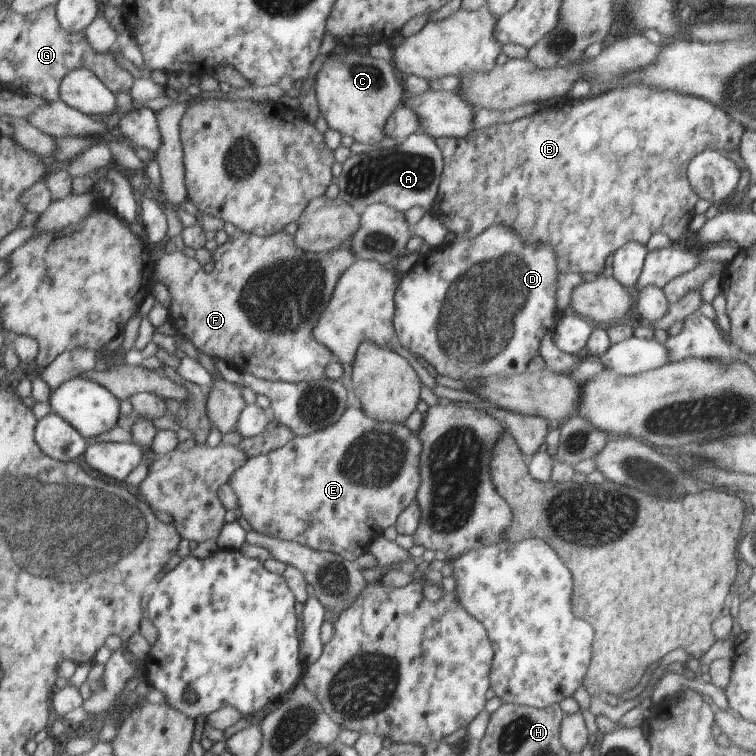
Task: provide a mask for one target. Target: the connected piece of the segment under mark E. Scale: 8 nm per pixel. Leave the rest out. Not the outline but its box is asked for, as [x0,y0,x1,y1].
[228,407,422,561]

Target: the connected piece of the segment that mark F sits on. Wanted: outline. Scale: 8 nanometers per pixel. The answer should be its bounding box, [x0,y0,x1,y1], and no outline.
[155,231,357,383]

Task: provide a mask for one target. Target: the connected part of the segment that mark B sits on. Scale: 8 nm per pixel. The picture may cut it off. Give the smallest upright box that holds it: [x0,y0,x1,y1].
[432,86,745,277]

